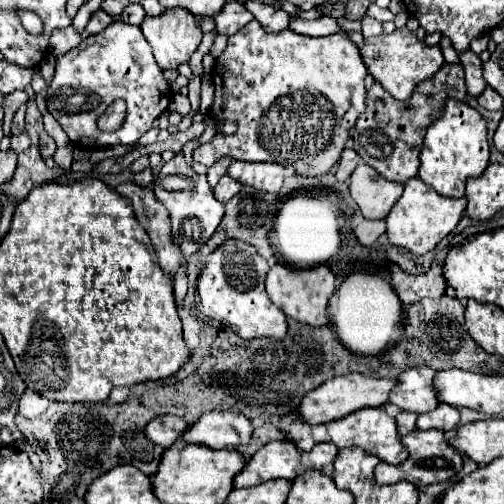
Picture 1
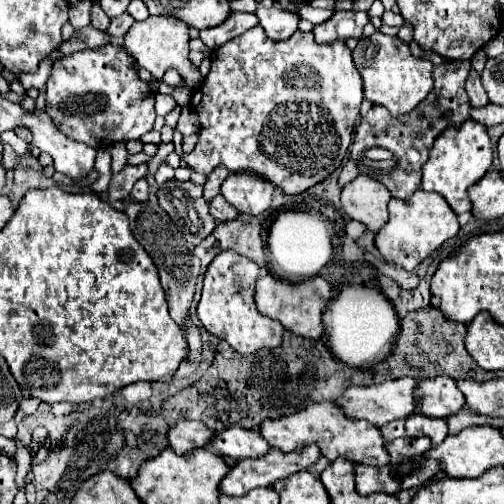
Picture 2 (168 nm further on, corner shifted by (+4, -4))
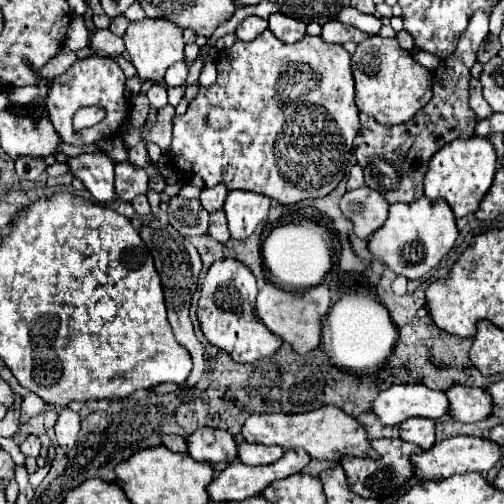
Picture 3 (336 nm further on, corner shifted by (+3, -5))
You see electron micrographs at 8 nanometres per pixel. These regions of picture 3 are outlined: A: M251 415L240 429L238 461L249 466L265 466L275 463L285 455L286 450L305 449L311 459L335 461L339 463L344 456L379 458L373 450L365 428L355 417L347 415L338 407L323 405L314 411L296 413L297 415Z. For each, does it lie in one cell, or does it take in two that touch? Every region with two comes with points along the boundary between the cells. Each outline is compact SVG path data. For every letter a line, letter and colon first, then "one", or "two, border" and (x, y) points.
A: two, border (241, 440), (244, 439), (248, 442), (268, 445), (275, 444), (285, 450)

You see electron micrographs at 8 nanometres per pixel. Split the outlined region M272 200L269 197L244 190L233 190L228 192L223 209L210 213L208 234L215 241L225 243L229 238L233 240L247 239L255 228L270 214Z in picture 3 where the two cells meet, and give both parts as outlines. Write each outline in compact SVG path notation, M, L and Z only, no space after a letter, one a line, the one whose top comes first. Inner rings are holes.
M244 190L228 192L223 212L233 240L247 239L255 228L270 214L272 200L269 197Z
M223 210L210 213L208 234L210 237L213 237L215 241L221 243L225 243L229 240L230 232L227 227L225 212L223 212Z

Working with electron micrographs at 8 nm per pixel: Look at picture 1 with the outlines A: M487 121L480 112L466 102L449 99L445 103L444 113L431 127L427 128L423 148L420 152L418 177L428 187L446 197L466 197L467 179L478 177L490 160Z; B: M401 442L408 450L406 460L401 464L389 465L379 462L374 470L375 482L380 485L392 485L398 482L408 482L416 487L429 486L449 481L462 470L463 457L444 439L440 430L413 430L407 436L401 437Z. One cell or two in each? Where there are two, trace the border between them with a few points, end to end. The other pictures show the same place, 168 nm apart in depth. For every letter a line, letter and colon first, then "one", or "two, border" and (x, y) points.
A: one
B: one

